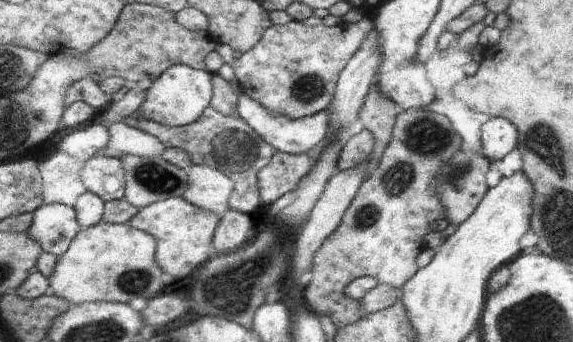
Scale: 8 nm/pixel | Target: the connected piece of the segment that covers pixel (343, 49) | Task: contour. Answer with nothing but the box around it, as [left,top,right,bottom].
[214,16,373,118]

